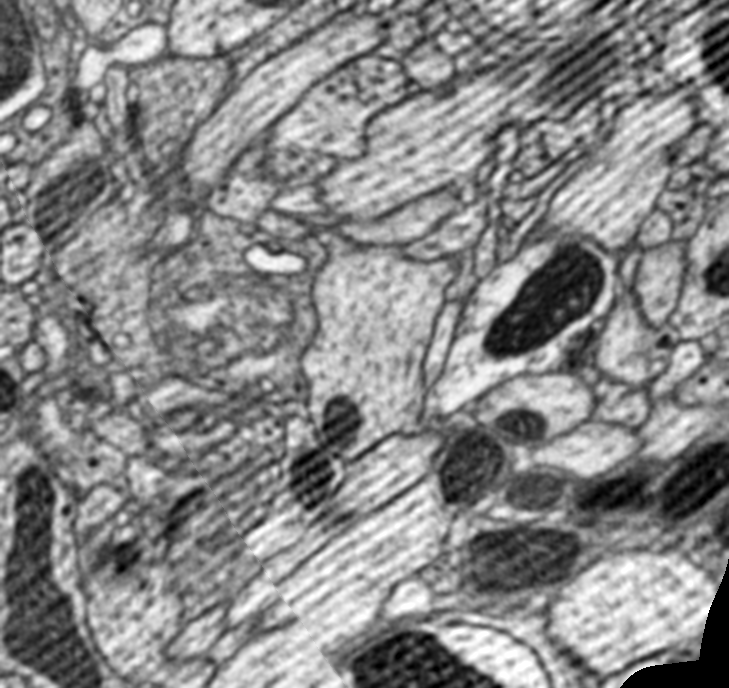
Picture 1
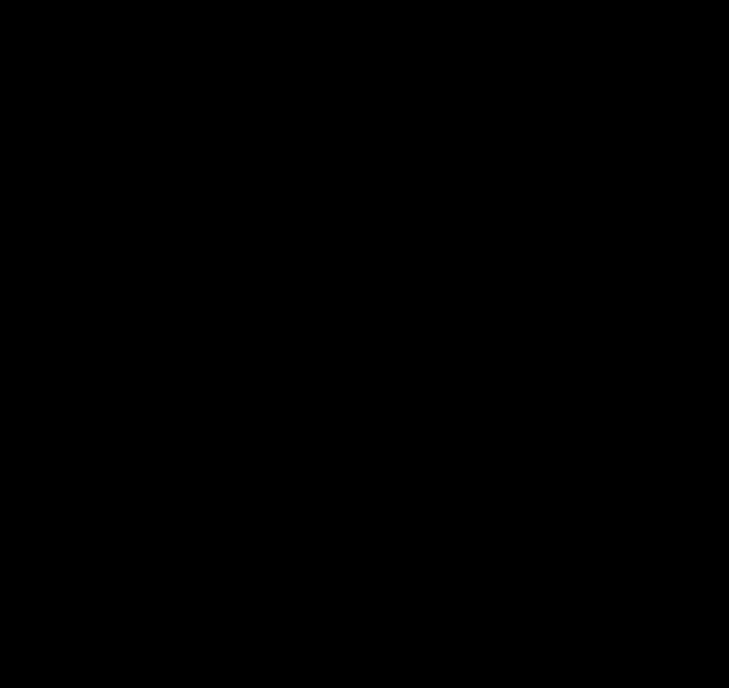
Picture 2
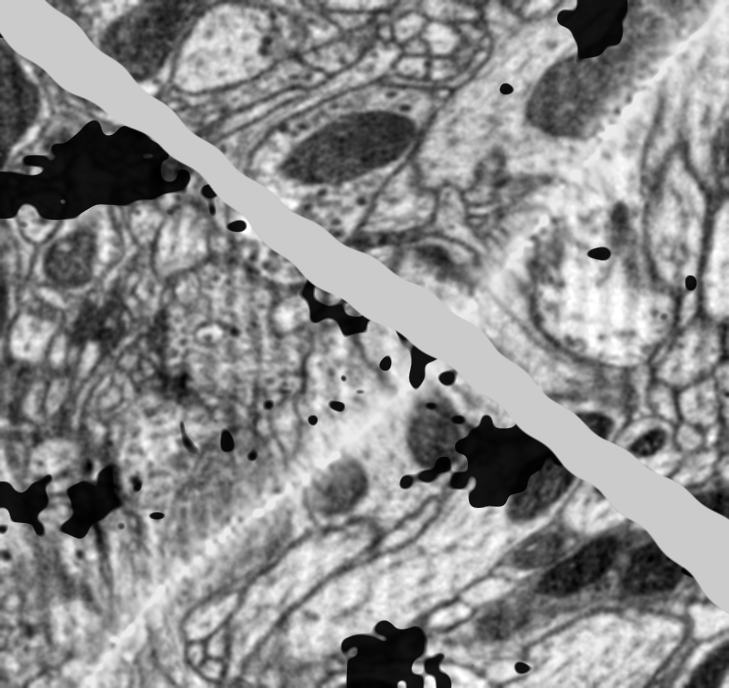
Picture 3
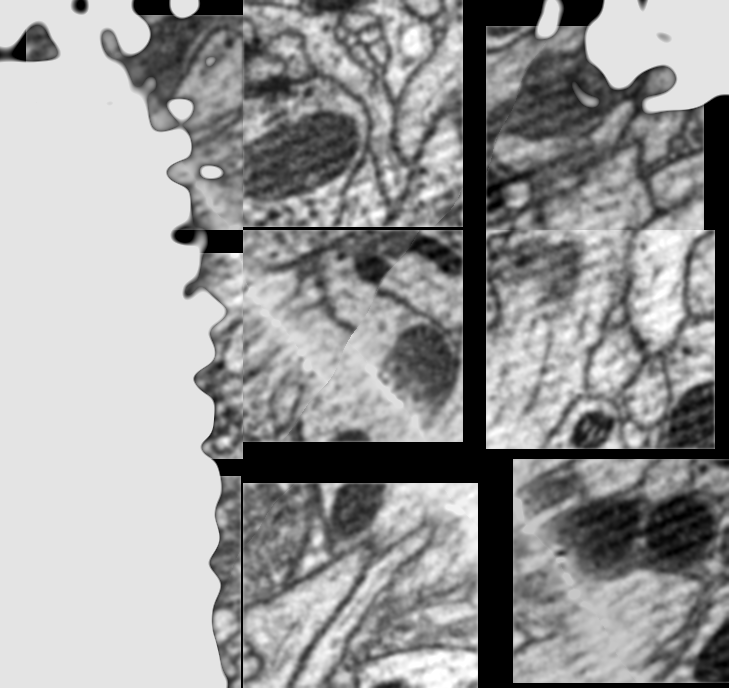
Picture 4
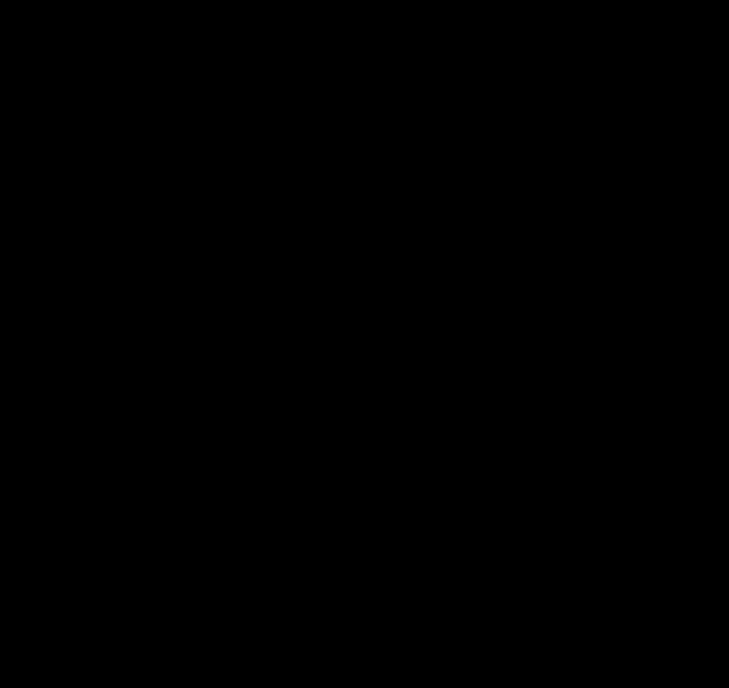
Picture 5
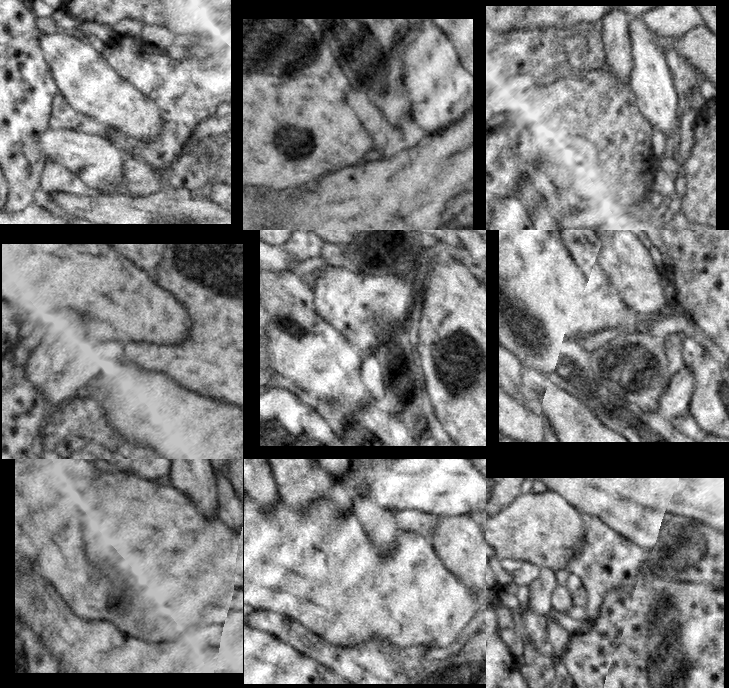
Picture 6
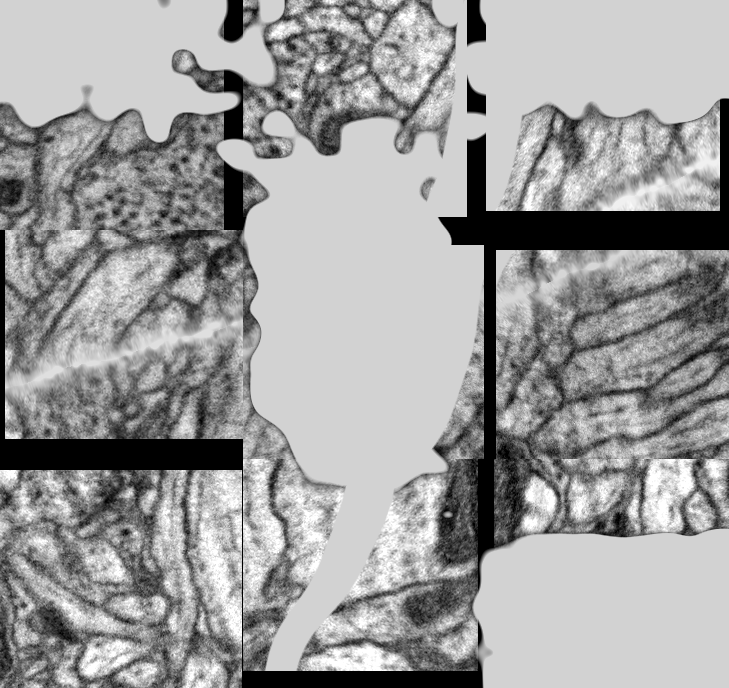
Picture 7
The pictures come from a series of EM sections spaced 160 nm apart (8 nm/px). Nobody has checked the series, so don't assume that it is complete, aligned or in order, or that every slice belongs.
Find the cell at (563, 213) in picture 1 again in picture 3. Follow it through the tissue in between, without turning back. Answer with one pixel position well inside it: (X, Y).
(708, 78)

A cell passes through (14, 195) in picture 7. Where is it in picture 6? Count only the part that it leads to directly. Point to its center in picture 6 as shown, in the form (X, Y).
(726, 402)

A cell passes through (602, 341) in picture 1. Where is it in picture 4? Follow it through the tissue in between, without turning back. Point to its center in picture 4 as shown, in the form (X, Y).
(647, 398)

